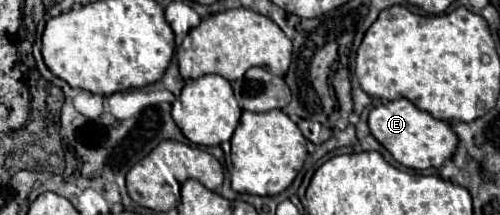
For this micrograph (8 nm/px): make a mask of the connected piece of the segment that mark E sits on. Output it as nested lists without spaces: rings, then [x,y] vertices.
[[[399,98],[393,102],[385,102],[369,112],[369,128],[371,134],[391,152],[391,156],[413,170],[427,170],[431,166],[439,168],[445,160],[449,160],[457,152],[459,138],[449,122],[433,118],[429,112],[419,110],[411,100]]]

